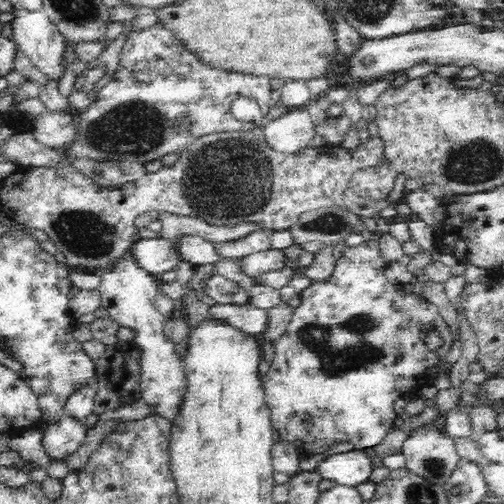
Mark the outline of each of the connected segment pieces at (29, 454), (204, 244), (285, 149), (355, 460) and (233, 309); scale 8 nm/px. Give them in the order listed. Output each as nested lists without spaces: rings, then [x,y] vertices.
[[[26,429],[15,435],[12,435],[10,448],[16,450],[22,455],[25,462],[29,462],[33,468],[45,469],[52,457],[46,453],[44,445],[42,445],[43,430]]]
[[[182,236],[179,238],[179,251],[184,262],[193,268],[202,264],[216,264],[226,259],[237,262],[235,258],[223,258],[216,252],[214,243],[200,238],[200,236]]]
[[[306,108],[284,109],[284,113],[264,125],[267,144],[284,154],[297,154],[317,136],[315,124]]]
[[[362,450],[351,451],[326,456],[314,469],[321,480],[332,480],[342,486],[355,487],[370,480],[372,460]]]
[[[214,304],[208,314],[214,318],[228,321],[230,325],[248,333],[258,336],[268,330],[268,309],[260,308],[252,304],[236,306],[232,304]]]

